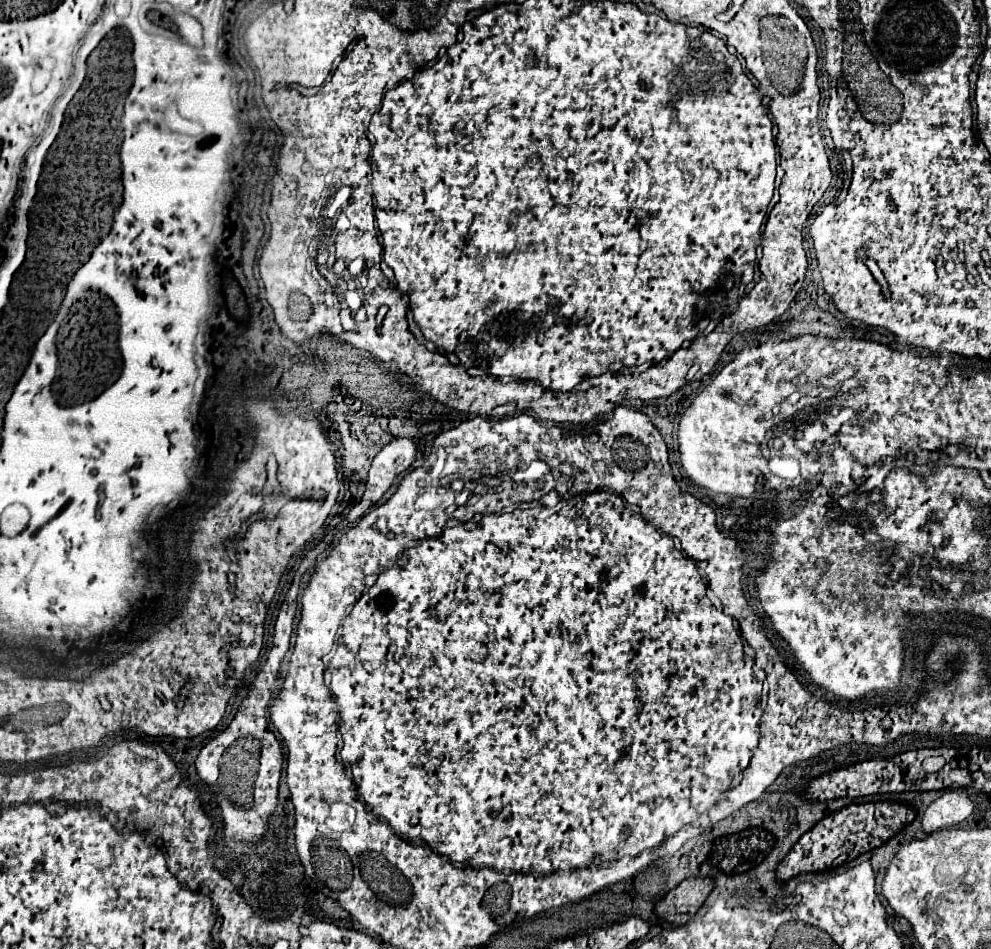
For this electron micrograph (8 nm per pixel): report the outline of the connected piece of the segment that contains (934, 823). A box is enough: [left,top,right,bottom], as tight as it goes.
[922,789,974,833]

